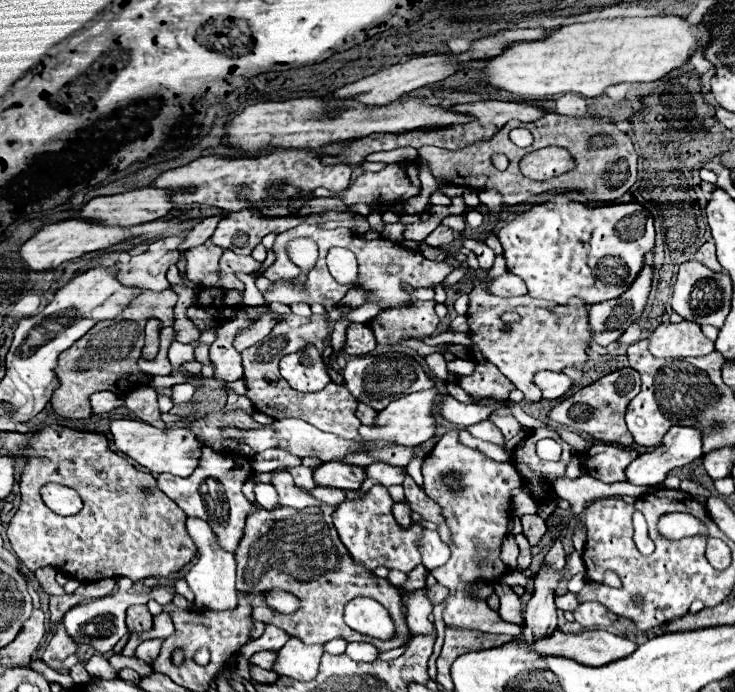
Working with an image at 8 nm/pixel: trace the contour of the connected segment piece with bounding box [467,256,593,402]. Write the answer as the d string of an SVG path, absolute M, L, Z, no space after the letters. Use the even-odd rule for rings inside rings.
M503 256L495 258L495 264L491 270L487 270L487 276L483 282L477 282L473 286L473 292L469 294L469 312L467 320L471 326L471 340L481 352L481 356L489 362L493 362L511 382L515 388L519 388L527 402L539 402L541 392L533 386L535 372L541 370L563 370L573 364L583 364L587 354L585 348L591 344L591 330L587 324L587 306L583 306L579 300L571 300L567 306L551 304L545 300L535 300L529 294L521 298L495 298L485 292L491 280L499 278L505 272L505 260ZM513 312L521 320L511 322L511 332L503 332L505 322L501 320L501 314Z

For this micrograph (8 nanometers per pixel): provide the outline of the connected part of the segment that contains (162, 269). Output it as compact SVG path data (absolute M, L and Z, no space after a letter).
M187 232L155 240L145 254L133 256L127 264L115 266L117 282L127 288L141 288L151 292L165 290L169 286L167 270L179 260L177 246L185 240L185 236Z

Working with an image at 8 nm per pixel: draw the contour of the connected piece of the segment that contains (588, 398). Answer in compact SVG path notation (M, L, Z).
M623 368L623 370L611 372L603 378L599 378L597 382L577 390L573 396L559 402L559 406L555 410L551 410L549 416L553 422L557 422L569 430L575 430L575 432L585 432L599 442L629 446L629 444L633 444L633 436L629 434L629 430L625 426L625 410L627 410L627 404L639 394L639 388L641 388L639 374L631 368Z

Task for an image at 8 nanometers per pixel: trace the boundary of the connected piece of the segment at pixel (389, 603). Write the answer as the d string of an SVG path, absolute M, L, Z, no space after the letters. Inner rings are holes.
M323 504L313 510L257 510L247 516L245 536L237 548L237 588L247 590L255 600L255 620L263 624L275 624L293 638L303 640L303 644L325 644L333 638L345 638L347 642L355 640L373 640L379 650L399 648L407 640L407 624L401 614L401 596L385 580L377 578L371 570L363 568L351 560L347 548L341 544L337 530L331 522L331 512L335 506ZM269 590L285 590L299 598L299 610L293 614L281 614L275 608L267 606L263 594ZM367 596L387 608L391 620L397 626L397 638L375 640L351 630L343 622L343 608L351 598Z

